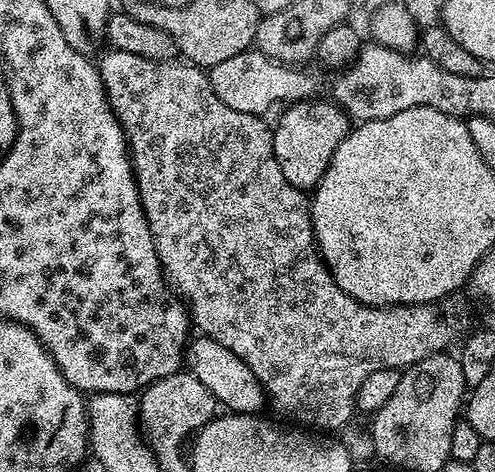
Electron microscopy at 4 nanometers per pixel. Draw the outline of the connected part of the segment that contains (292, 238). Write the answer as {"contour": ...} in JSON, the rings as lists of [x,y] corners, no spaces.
{"contour":[[[107,50],[100,60],[97,60],[97,67],[99,69],[99,77],[103,80],[103,86],[107,89],[107,100],[111,104],[111,109],[115,111],[115,117],[119,119],[119,124],[123,127],[123,133],[127,136],[127,151],[131,157],[131,167],[135,173],[135,184],[139,187],[139,197],[141,198],[141,206],[143,207],[143,216],[149,222],[149,230],[153,238],[153,246],[157,250],[157,258],[160,266],[163,267],[163,275],[167,278],[167,283],[172,289],[186,303],[189,305],[189,315],[193,321],[194,327],[200,333],[209,338],[213,338],[217,342],[221,342],[221,346],[229,346],[229,350],[233,350],[233,354],[237,354],[237,358],[241,358],[253,370],[255,377],[261,382],[264,393],[269,397],[269,404],[276,408],[279,412],[284,412],[291,421],[299,426],[306,426],[311,430],[326,430],[328,433],[335,434],[340,430],[346,429],[347,424],[351,420],[351,415],[356,415],[357,401],[359,398],[359,387],[369,379],[373,374],[378,372],[385,372],[388,370],[402,370],[409,368],[411,365],[421,362],[421,358],[429,358],[438,352],[447,352],[450,349],[450,344],[455,339],[466,337],[469,329],[472,327],[471,320],[467,317],[467,312],[463,308],[439,308],[438,303],[433,304],[392,304],[390,306],[380,306],[378,304],[362,304],[357,298],[353,298],[349,294],[345,294],[345,290],[341,290],[341,286],[337,286],[335,279],[331,277],[331,272],[327,269],[326,264],[323,263],[322,256],[319,255],[319,249],[315,243],[315,234],[311,231],[311,205],[308,197],[305,195],[304,189],[294,188],[289,182],[289,178],[285,178],[285,174],[281,174],[281,166],[277,162],[275,153],[273,151],[273,132],[269,127],[267,128],[266,119],[263,116],[254,116],[253,114],[245,114],[233,110],[233,106],[225,106],[225,102],[221,102],[221,98],[217,98],[217,94],[211,85],[211,77],[204,69],[190,63],[180,62],[178,59],[174,60],[150,60],[149,58],[141,58],[137,54],[129,54],[128,52],[120,52],[118,50]]]}

